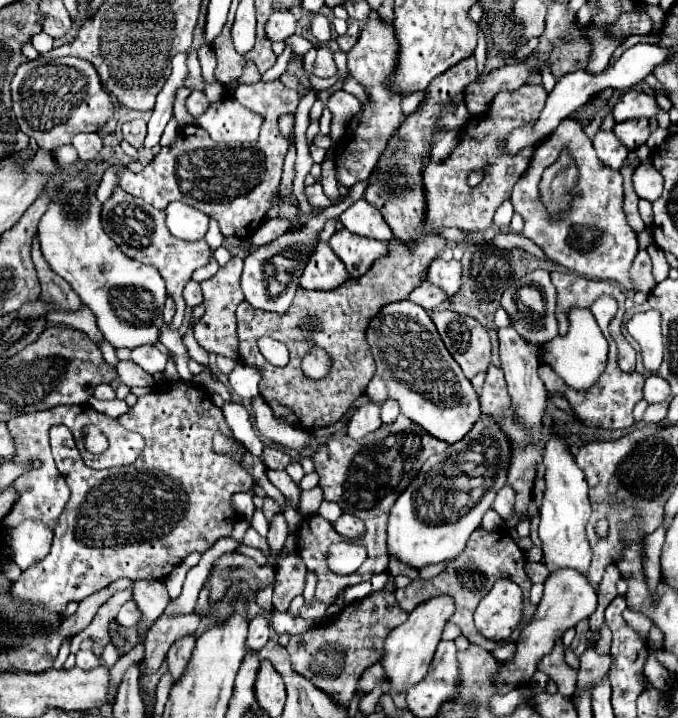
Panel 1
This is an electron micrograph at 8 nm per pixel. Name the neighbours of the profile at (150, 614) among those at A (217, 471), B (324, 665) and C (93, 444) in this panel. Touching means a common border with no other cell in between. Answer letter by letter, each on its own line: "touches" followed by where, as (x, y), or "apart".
A: touches (147, 579)
B: apart
C: apart

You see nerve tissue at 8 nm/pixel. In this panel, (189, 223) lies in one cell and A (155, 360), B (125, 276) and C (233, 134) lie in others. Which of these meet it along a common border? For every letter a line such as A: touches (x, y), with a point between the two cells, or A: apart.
A: apart
B: apart
C: apart

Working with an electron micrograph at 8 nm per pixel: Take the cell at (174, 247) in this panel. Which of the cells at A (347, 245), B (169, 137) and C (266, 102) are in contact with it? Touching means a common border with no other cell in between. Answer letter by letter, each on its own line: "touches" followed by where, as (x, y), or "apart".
A: apart
B: apart
C: touches (140, 198)

